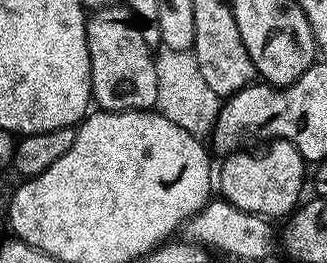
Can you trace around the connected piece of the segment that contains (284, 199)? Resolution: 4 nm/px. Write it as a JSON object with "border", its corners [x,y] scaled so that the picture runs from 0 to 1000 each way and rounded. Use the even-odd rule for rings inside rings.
{"border":[[[841,532],[798,570],[728,570],[679,624],[661,700],[679,711],[676,757],[774,821],[875,829],[914,787],[924,745],[924,681],[939,681],[942,624],[878,532]]]}

